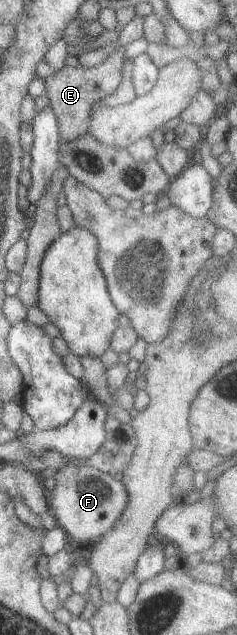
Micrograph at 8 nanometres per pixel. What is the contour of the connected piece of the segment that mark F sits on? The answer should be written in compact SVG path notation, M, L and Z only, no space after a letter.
M61 463L52 476L55 486L47 492L47 502L54 522L82 547L95 543L116 522L124 509L127 495L121 481L89 465Z

